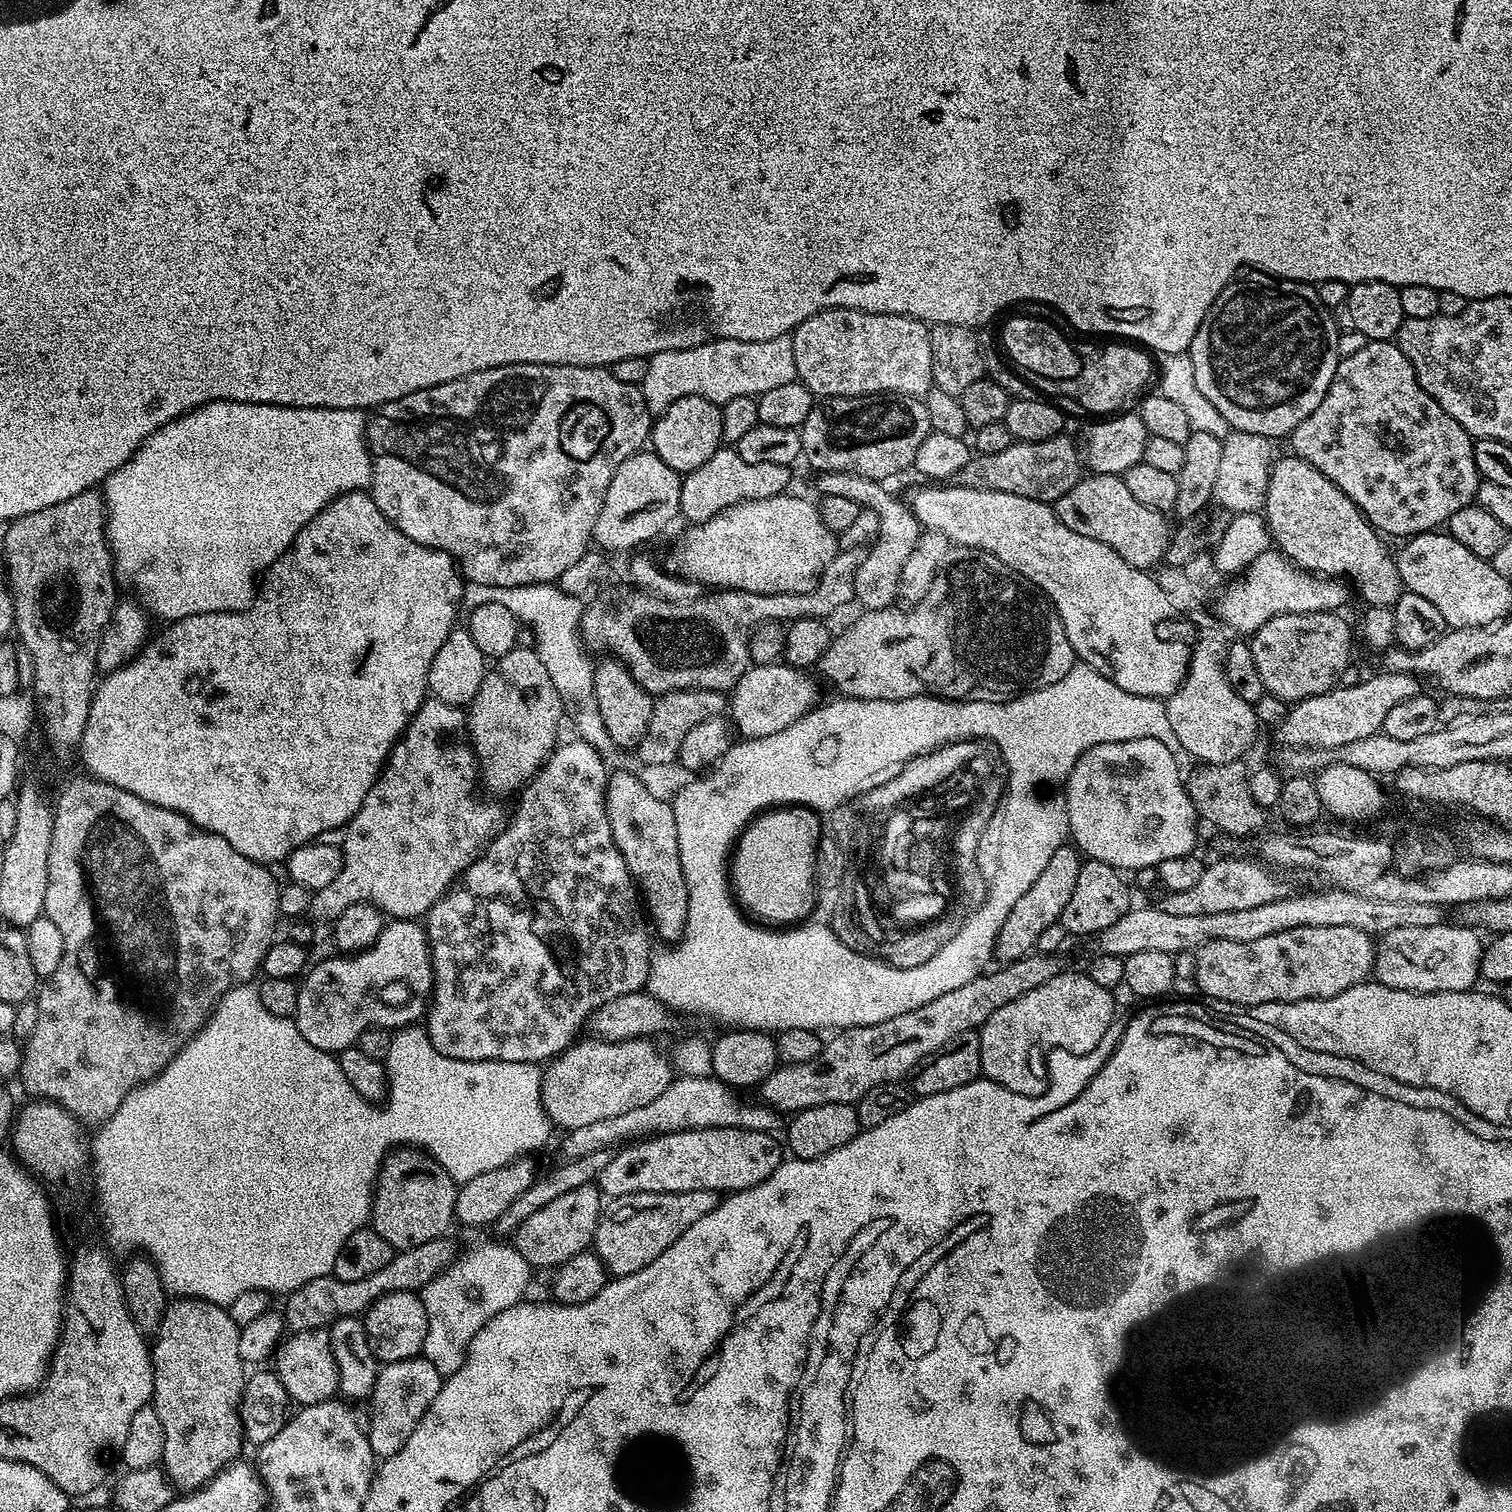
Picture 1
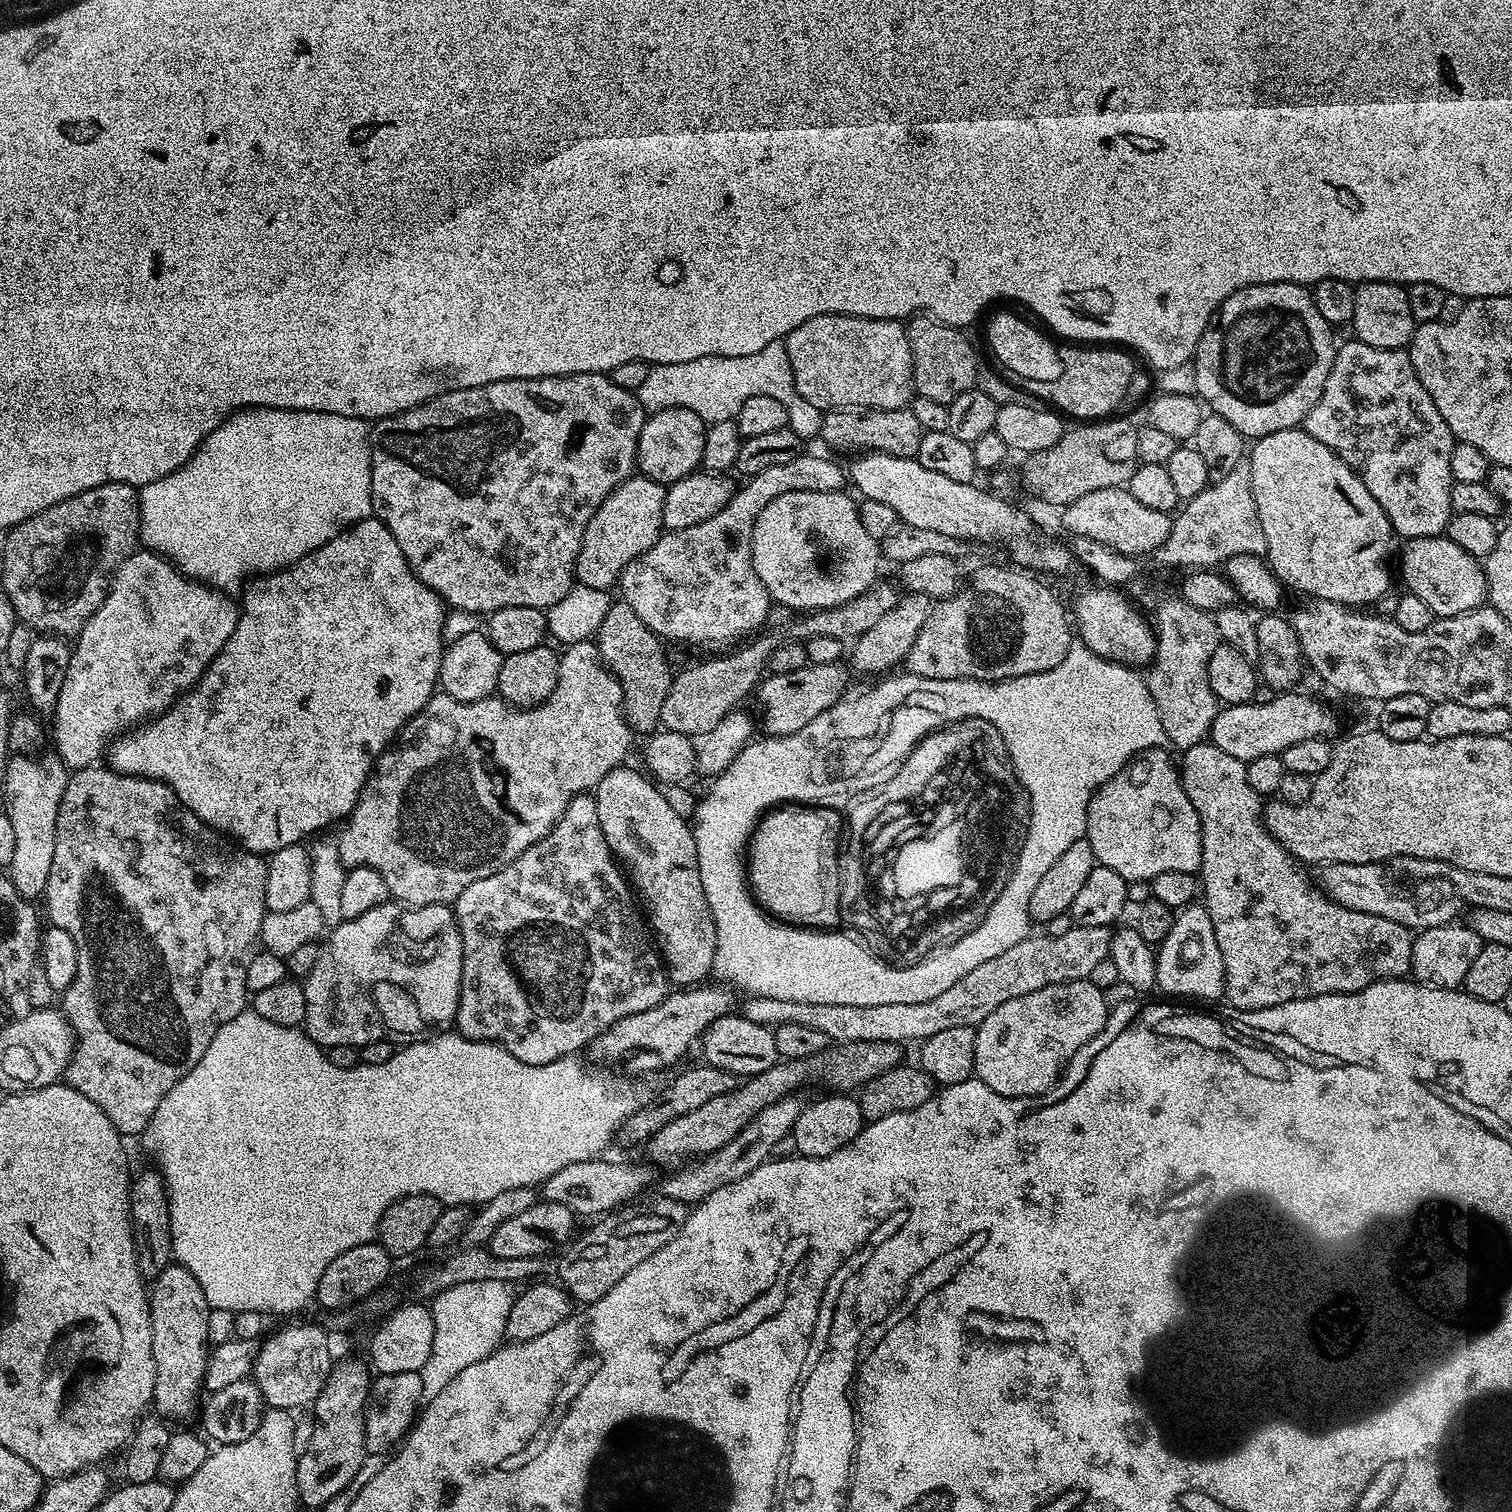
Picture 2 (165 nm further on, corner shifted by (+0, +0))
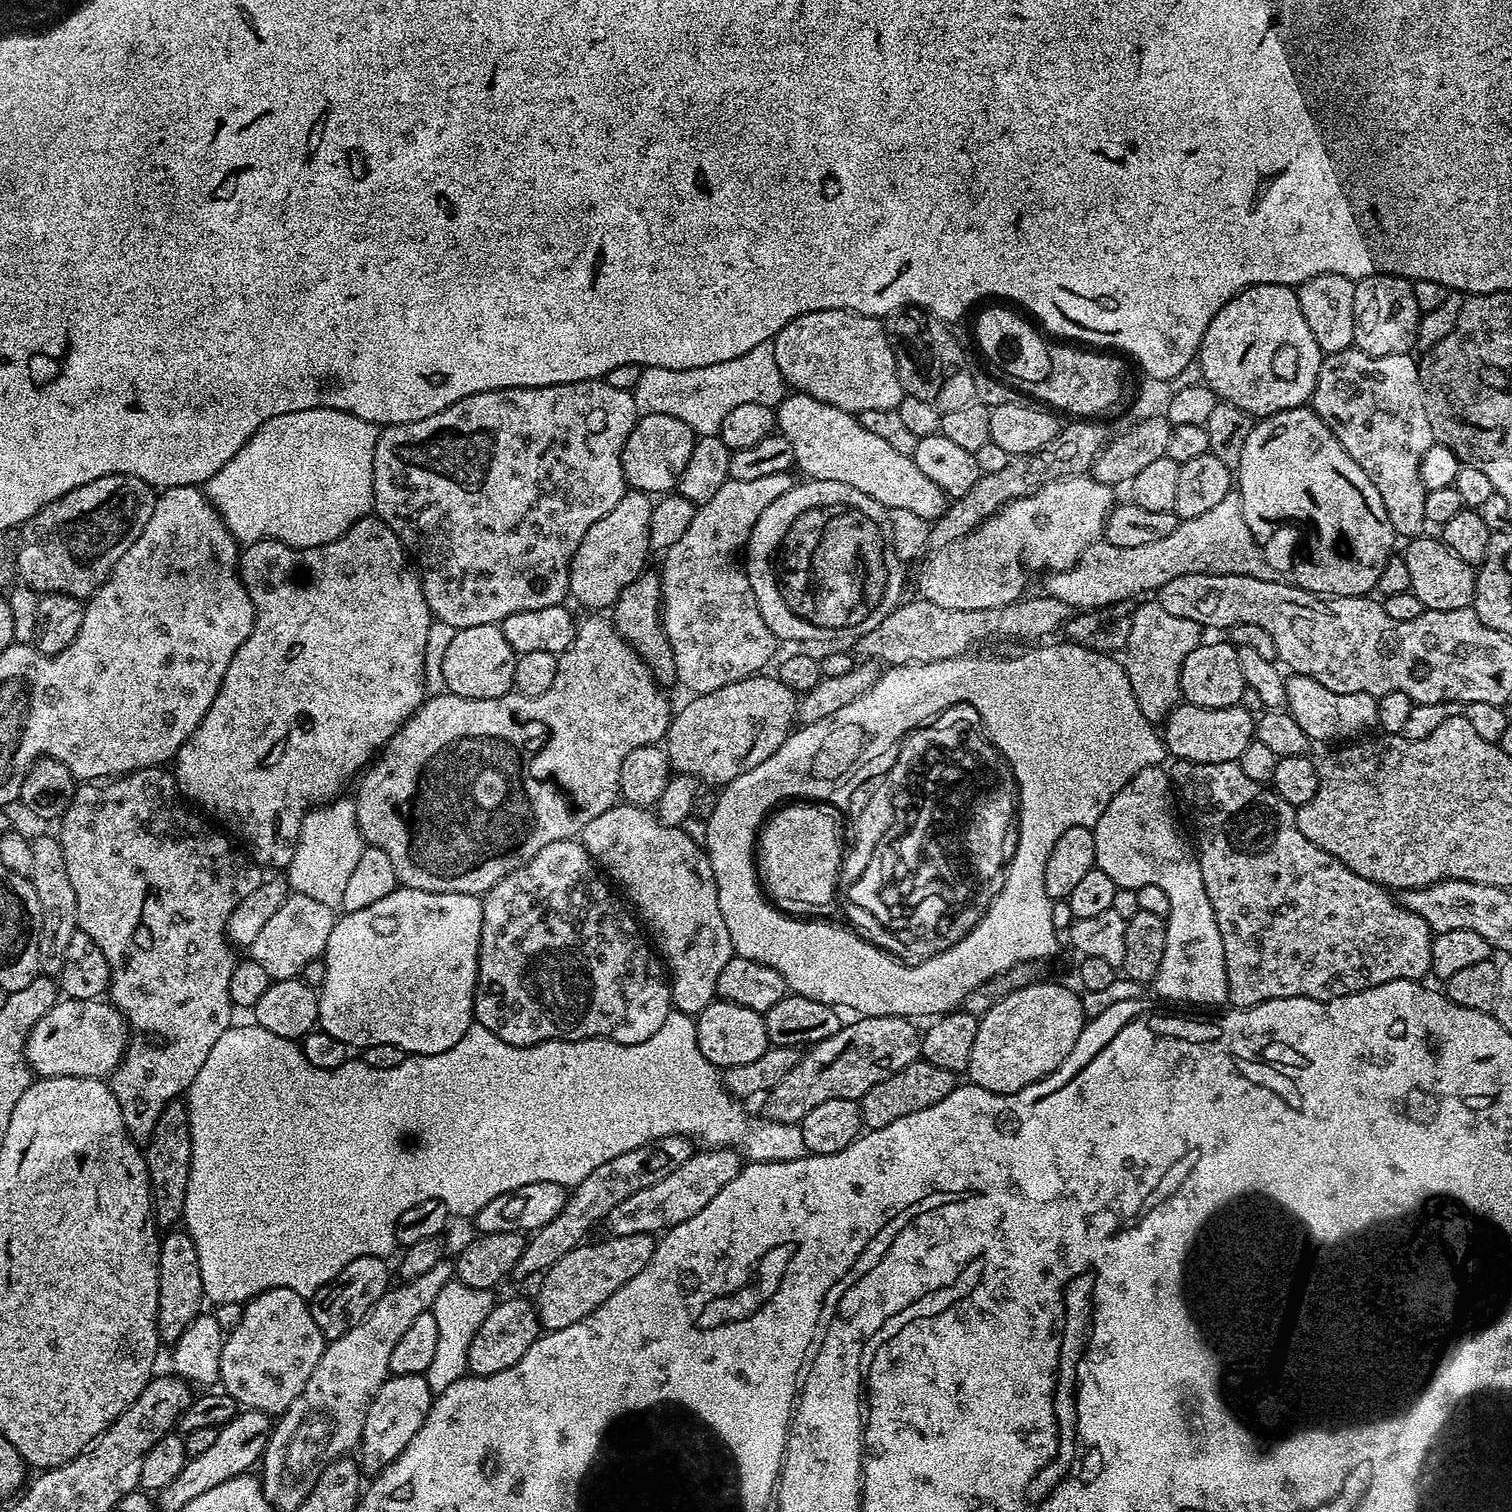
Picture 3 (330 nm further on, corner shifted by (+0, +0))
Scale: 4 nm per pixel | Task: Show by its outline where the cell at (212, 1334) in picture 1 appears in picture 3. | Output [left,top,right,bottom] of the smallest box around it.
[156,1230,205,1345]

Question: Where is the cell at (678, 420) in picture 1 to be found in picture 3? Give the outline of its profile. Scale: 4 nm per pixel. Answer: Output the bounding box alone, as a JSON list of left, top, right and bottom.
[622,414,697,494]

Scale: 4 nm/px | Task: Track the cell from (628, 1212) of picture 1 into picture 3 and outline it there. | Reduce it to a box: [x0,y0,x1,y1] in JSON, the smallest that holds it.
[534,1232,658,1332]

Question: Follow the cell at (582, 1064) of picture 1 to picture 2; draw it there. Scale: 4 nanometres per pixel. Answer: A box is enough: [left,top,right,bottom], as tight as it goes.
[590,982,737,1076]

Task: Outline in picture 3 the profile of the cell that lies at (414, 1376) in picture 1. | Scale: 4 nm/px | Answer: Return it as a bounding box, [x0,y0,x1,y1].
[358,1375,434,1474]

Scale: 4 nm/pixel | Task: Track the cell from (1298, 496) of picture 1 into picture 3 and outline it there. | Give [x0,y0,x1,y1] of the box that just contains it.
[1238,407,1398,598]

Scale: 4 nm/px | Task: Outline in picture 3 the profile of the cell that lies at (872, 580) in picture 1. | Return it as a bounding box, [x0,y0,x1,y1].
[919,474,1114,610]

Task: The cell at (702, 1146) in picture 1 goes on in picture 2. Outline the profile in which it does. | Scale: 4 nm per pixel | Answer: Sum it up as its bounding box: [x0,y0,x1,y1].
[543,1158,653,1218]

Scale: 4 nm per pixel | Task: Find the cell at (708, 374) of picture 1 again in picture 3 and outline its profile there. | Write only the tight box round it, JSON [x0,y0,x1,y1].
[631,342,786,436]

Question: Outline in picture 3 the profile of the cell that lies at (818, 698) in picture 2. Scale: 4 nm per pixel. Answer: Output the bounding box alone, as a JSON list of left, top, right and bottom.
[666,675,798,786]

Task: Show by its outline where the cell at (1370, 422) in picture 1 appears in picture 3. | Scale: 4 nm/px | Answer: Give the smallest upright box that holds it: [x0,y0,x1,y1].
[1310,346,1434,538]

